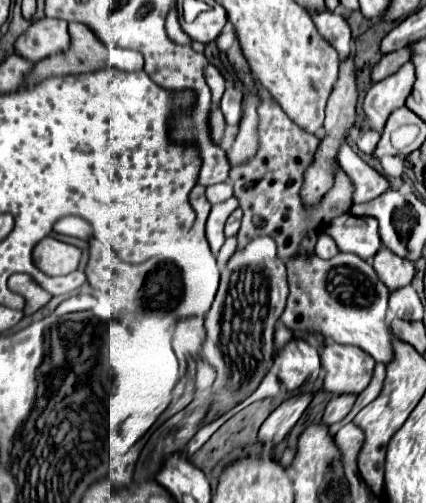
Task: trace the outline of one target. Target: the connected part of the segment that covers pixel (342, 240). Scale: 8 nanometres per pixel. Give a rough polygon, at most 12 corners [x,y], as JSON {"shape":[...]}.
{"shape":[[334,218],[324,232],[340,252],[362,260],[382,246],[376,218],[364,226],[346,226]]}

